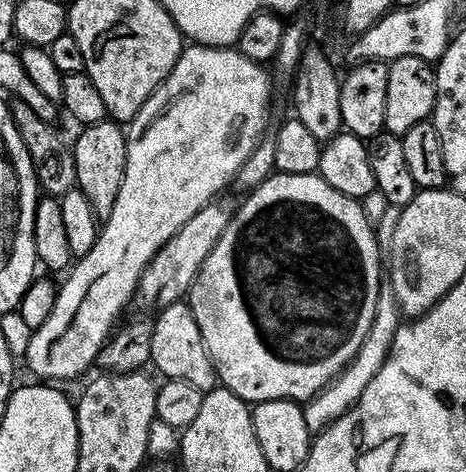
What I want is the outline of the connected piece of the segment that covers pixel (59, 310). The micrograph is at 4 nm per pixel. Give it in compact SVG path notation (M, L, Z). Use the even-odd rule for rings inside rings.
M188 44L181 49L174 68L156 91L138 108L126 126L126 168L118 188L118 200L108 218L103 219L100 235L86 256L75 259L59 283L50 316L30 336L30 348L23 361L40 380L76 378L95 363L98 352L117 325L116 317L133 299L140 274L146 264L160 251L162 244L201 210L228 181L240 173L242 164L265 137L268 113L272 110L272 78L259 62L250 60L239 48L232 46L201 46Z

